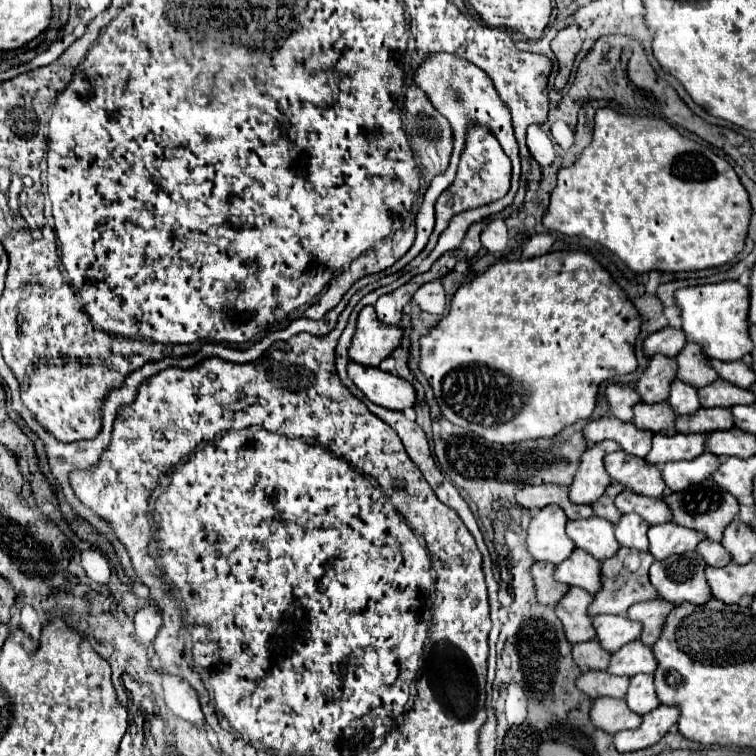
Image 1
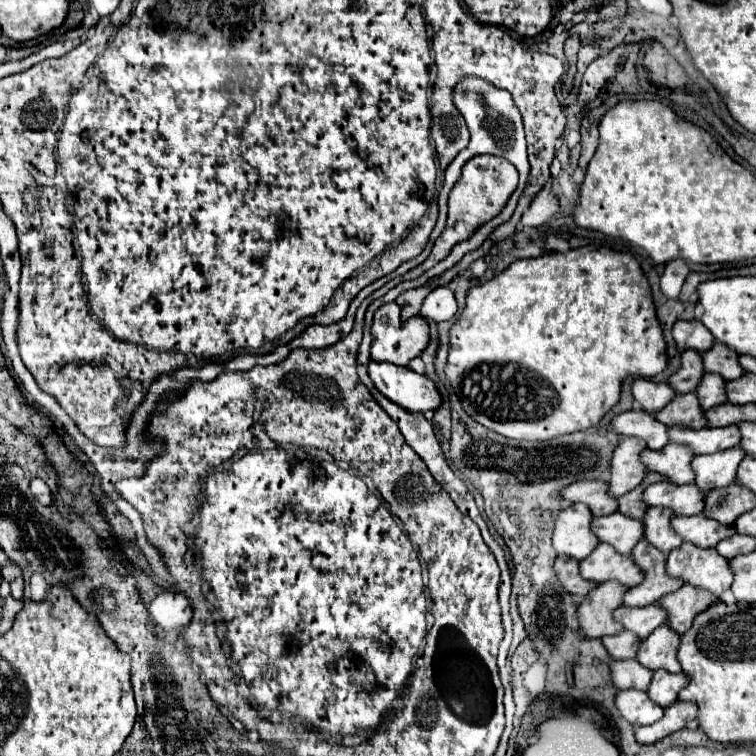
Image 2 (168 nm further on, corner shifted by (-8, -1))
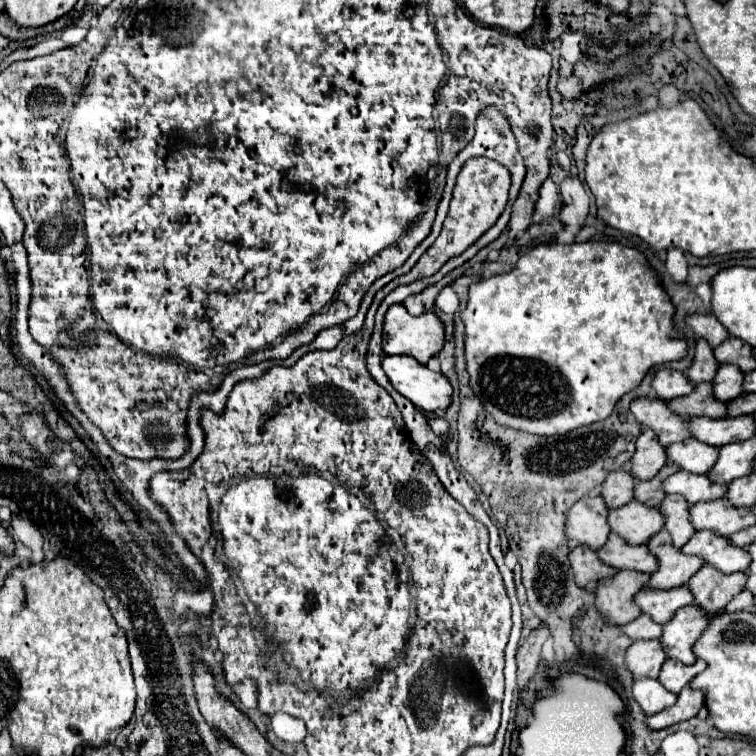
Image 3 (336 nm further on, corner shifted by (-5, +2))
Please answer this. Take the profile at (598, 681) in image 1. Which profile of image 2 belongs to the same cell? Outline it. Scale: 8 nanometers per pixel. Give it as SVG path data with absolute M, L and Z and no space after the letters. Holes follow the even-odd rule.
M617 659L611 663L611 677L617 689L641 689L647 691L651 685L653 671L643 667L635 659Z

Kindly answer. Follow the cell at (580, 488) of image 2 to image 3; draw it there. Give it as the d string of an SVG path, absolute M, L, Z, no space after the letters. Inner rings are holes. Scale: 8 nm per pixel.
M626 470L610 472L606 480L602 482L602 492L600 498L606 502L606 506L620 508L632 500L632 488L634 488L634 478Z

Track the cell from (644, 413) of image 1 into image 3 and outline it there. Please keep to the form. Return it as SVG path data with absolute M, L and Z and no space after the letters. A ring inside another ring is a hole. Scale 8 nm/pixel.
M694 384L692 394L670 400L668 408L680 416L708 416L708 418L726 416L726 404L712 398L710 384Z

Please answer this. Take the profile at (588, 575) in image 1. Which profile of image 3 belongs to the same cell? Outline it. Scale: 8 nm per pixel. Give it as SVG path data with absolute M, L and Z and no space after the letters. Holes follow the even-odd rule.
M610 534L608 542L598 550L600 560L604 564L618 570L636 570L644 574L656 572L656 558L648 552L646 546L628 546L618 534Z

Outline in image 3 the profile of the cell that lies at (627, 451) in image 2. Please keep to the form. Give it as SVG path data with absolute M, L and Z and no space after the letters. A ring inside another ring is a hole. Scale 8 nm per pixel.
M644 430L642 436L636 440L636 452L628 464L628 472L634 476L634 480L652 480L666 464L664 446L658 444L658 438L652 430Z

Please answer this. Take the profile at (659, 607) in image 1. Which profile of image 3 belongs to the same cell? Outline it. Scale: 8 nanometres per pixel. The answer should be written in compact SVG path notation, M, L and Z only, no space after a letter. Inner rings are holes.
M702 566L686 584L686 588L694 596L694 604L702 608L708 616L724 610L724 606L744 590L746 574L720 574L712 566Z

